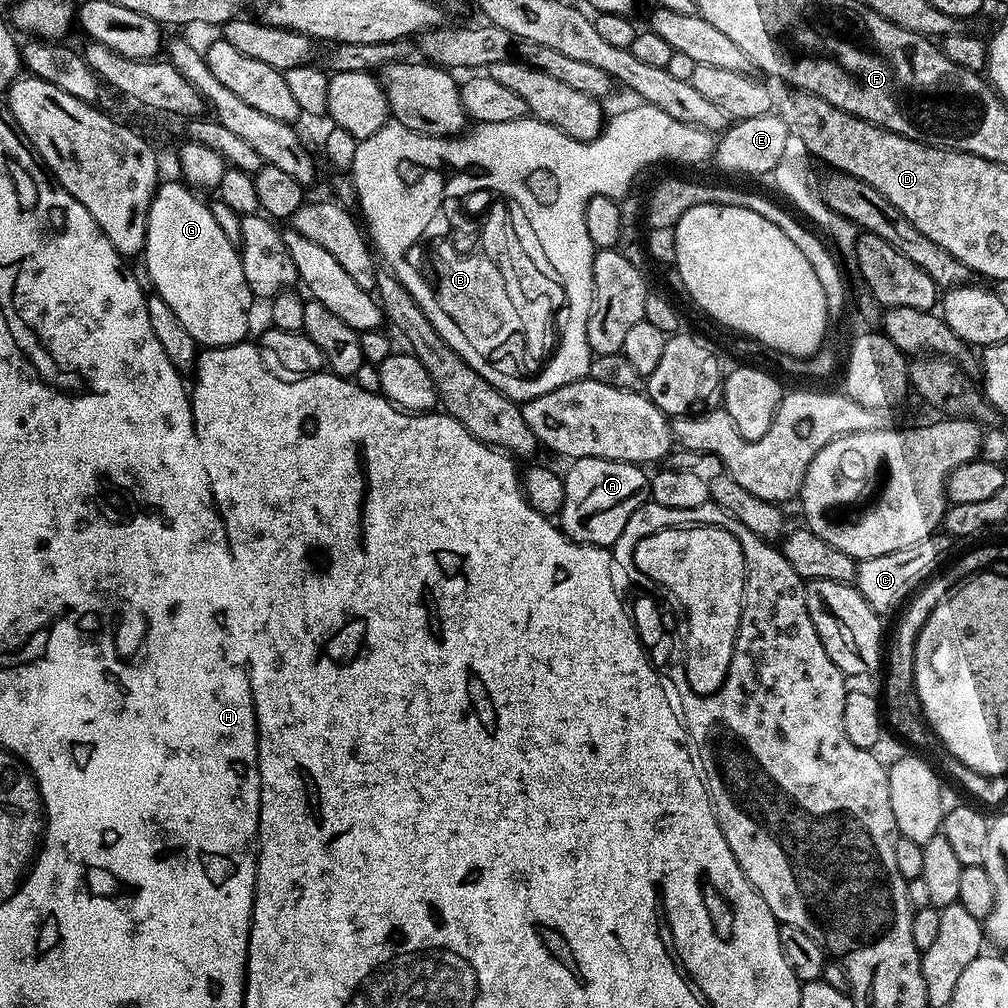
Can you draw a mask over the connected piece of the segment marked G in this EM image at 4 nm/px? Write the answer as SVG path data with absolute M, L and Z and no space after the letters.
M165 179L156 187L148 211L142 263L148 268L155 295L170 305L170 310L174 310L182 326L190 330L197 345L219 350L226 345L241 343L247 337L244 335L248 332L248 314L252 310L254 297L246 282L246 274L242 274L237 245L232 244L226 234L222 234L218 222L214 222L211 207L203 204L189 185L176 180Z

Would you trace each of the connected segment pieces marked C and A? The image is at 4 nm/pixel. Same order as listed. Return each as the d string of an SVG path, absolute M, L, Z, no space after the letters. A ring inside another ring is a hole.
M933 534L922 538L922 542L914 542L914 546L906 546L906 550L894 550L894 554L861 560L856 565L854 587L862 594L862 598L866 598L866 602L870 602L870 610L877 612L881 618L891 617L899 613L922 581L941 567L940 559L947 554L951 544L954 544L953 537Z
M578 458L567 466L568 472L563 473L564 501L558 517L560 531L578 544L611 549L618 542L618 534L622 534L626 522L630 522L630 514L648 503L649 473L639 464L606 458Z

